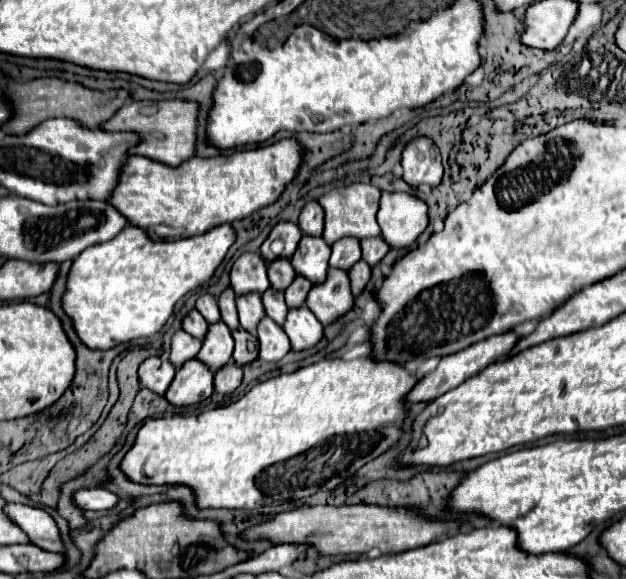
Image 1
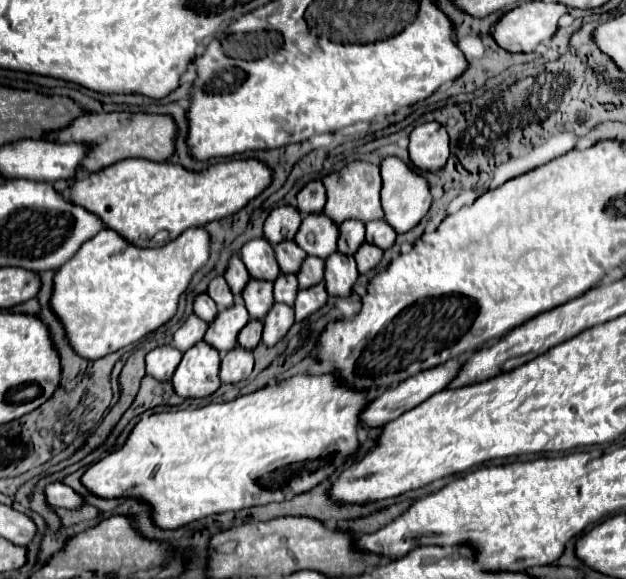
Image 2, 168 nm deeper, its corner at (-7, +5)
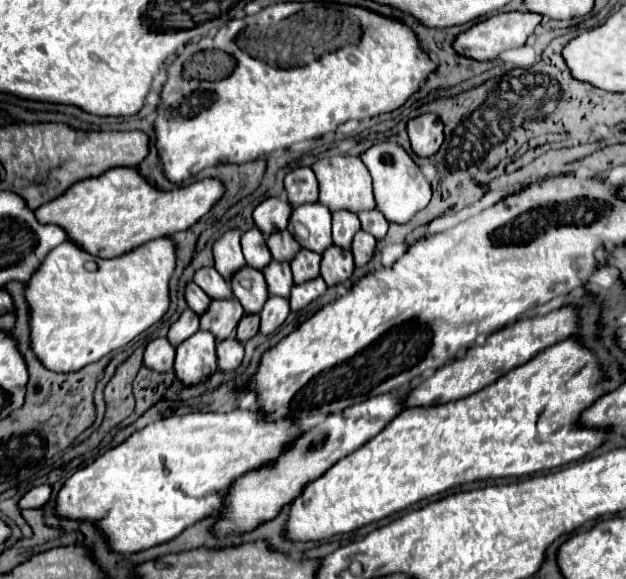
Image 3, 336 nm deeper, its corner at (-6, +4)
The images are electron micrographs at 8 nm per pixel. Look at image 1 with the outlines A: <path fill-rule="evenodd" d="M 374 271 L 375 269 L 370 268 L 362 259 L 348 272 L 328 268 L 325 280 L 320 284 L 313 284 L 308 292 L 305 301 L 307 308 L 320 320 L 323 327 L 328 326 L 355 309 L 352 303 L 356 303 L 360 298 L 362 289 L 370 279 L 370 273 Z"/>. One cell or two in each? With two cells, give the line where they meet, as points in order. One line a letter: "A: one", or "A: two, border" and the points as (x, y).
A: two, border (348, 272), (350, 290), (356, 299)

